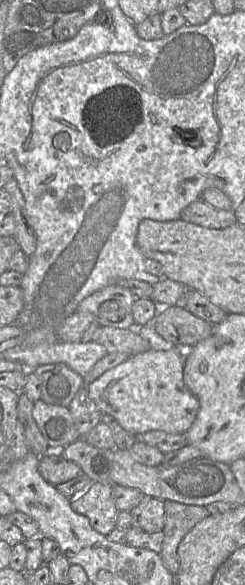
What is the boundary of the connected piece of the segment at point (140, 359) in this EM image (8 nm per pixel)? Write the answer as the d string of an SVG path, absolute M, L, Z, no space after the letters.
M184 348L148 350L130 356L87 384L90 398L102 413L112 415L128 432L141 434L160 430L185 433L199 411L198 399L184 383Z

